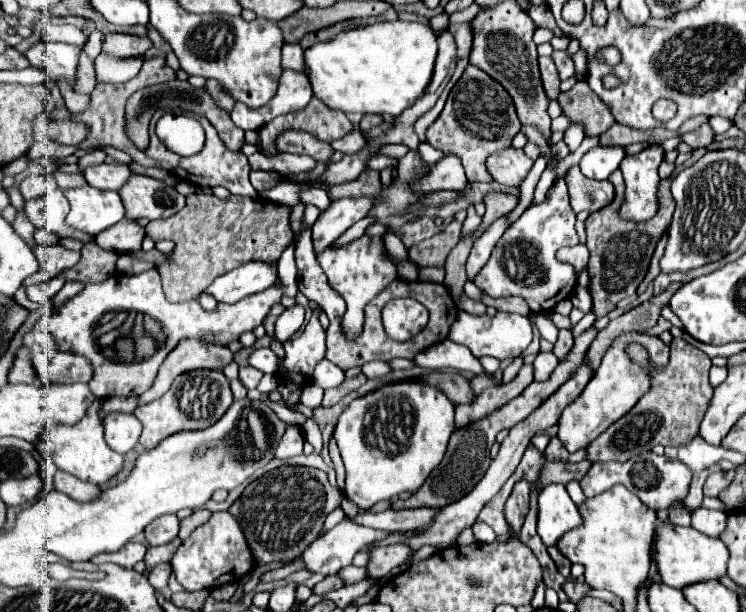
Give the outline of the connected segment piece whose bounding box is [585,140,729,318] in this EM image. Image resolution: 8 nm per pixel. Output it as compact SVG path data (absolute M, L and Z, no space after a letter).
M727 140L723 142L713 142L706 148L697 148L693 150L691 157L687 162L682 165L676 166L675 171L671 177L662 179L658 187L657 197L659 200L659 212L655 214L655 218L651 218L649 222L643 222L643 224L635 224L635 222L625 222L619 218L617 210L621 206L621 200L623 200L623 190L625 190L625 184L623 184L623 176L621 176L621 170L615 170L609 180L611 184L615 186L615 198L611 204L607 204L605 208L593 212L587 220L585 220L585 230L587 230L587 248L591 252L591 260L589 260L589 294L593 298L593 314L597 318L603 318L607 316L615 304L627 296L633 296L639 282L643 280L645 272L647 272L647 266L649 266L649 260L651 260L651 254L655 250L655 244L659 240L659 236L667 230L669 222L671 222L671 214L675 210L675 202L673 202L673 196L671 196L671 181L681 170L691 167L701 156L705 155L709 150L717 150L717 148L729 148Z

